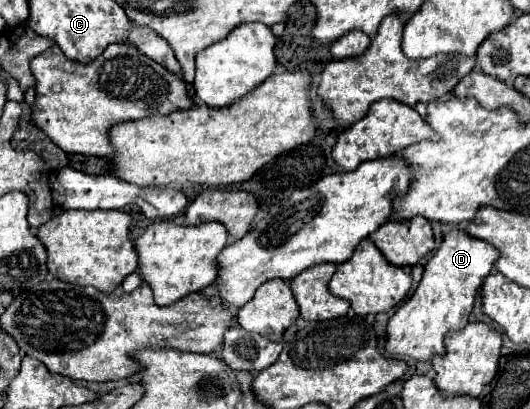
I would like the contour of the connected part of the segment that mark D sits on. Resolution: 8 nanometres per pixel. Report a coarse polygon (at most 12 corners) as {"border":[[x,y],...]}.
{"border":[[445,234],[385,350],[429,362],[467,326],[499,252]]}

